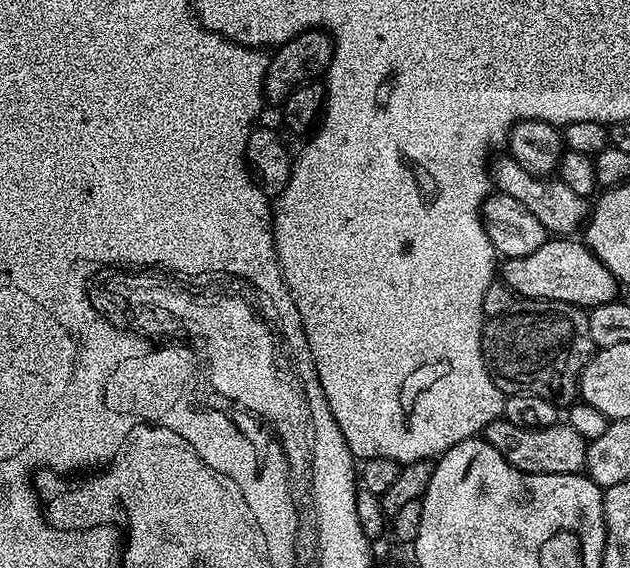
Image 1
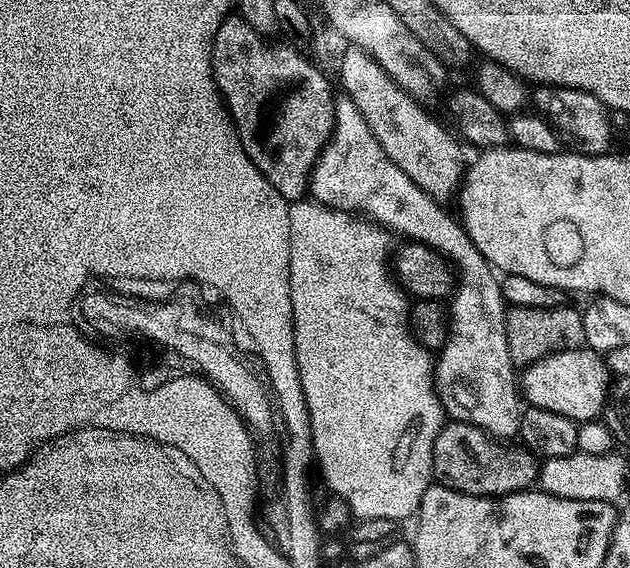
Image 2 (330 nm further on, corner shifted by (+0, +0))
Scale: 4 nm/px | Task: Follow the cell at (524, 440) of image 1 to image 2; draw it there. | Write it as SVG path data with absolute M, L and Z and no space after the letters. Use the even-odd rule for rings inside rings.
M453 420L445 423L434 442L432 466L439 475L441 472L445 476L441 476L445 481L451 482L461 492L471 492L477 496L506 496L510 492L523 492L531 489L539 481L541 461L531 448L512 443L516 442L501 442L493 438L485 429L479 428L476 424Z

